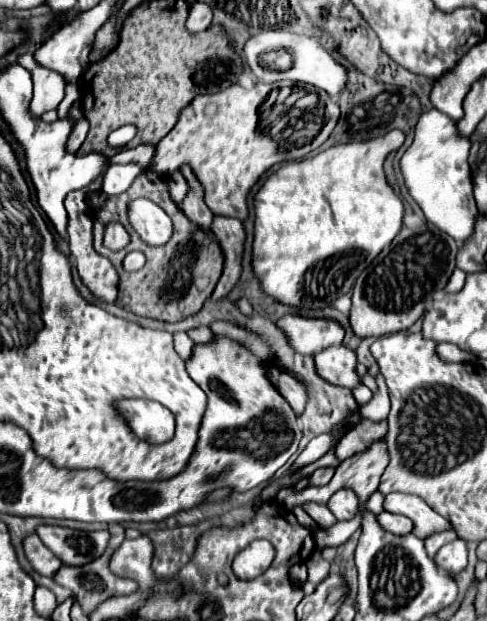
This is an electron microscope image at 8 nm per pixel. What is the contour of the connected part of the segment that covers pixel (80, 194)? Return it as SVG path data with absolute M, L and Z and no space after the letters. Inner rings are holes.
M95 182L91 184L89 188L83 188L83 190L73 190L67 194L65 198L65 208L67 208L67 214L69 214L69 226L67 226L67 232L69 232L69 246L71 246L71 256L75 258L75 266L79 270L79 276L81 276L81 282L91 290L91 294L103 302L113 302L115 296L117 296L117 272L113 268L113 264L99 256L95 250L93 250L93 222L94 222L94 210L87 208L87 192L96 192L101 190L101 182Z

